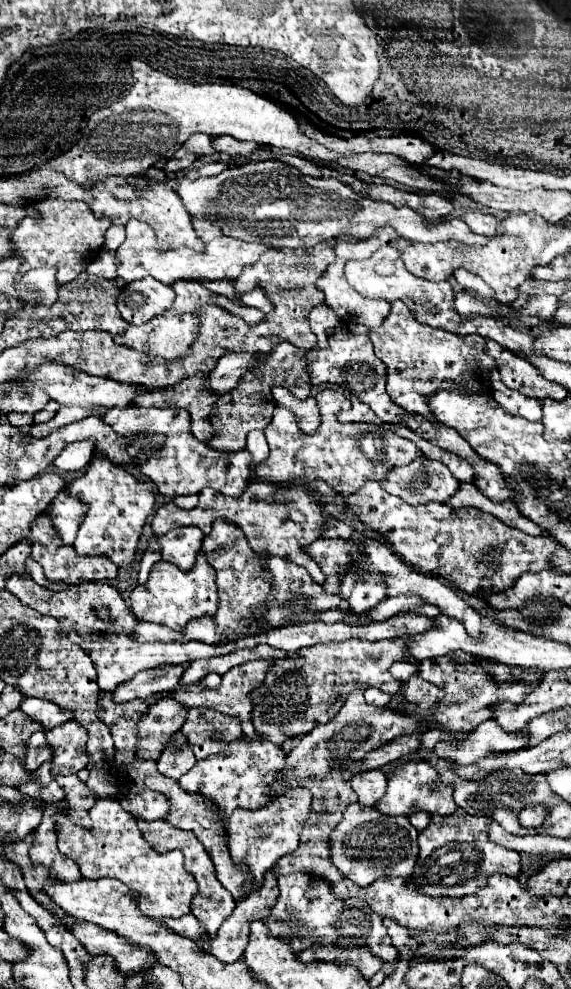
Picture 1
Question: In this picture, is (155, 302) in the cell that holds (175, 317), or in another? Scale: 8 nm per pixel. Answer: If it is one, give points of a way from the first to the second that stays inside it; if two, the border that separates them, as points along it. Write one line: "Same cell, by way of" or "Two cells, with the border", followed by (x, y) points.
Two cells, with the border (130, 324), (142, 325), (156, 318), (157, 315), (164, 314), (172, 306), (176, 297), (172, 286)

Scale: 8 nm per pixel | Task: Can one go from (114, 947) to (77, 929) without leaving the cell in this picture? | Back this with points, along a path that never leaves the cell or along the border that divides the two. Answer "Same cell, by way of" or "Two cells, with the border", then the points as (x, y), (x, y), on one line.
Same cell, by way of (94, 941)

